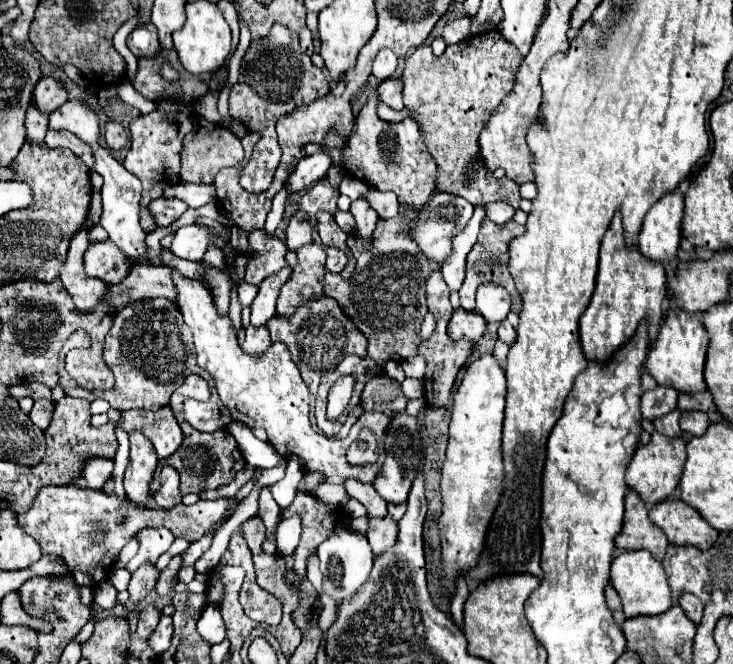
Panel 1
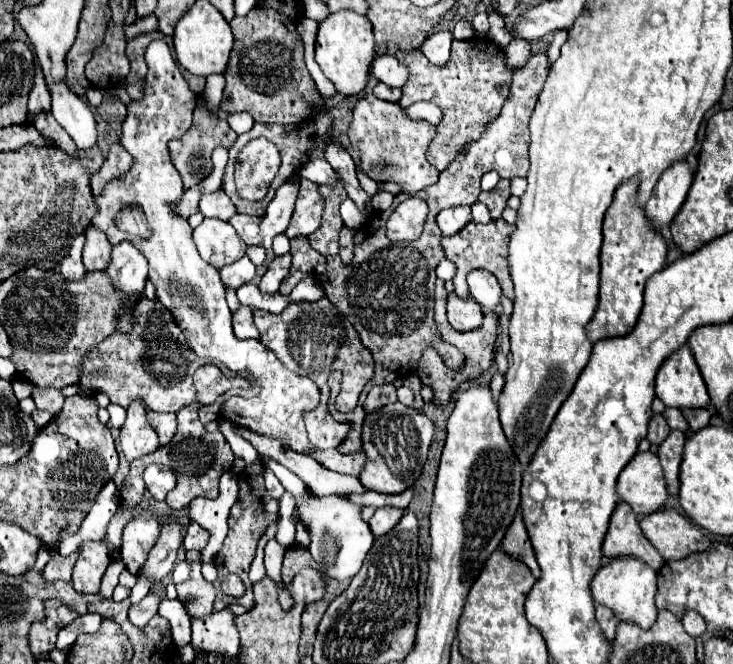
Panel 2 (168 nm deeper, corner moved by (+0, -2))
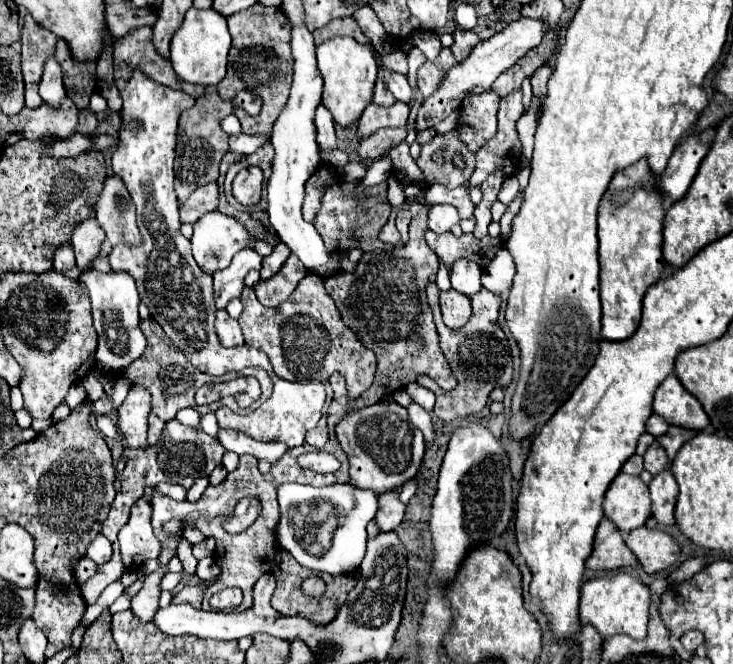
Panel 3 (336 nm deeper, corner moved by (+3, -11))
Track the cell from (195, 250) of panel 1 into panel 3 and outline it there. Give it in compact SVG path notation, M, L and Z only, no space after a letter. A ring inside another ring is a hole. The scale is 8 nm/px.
M213 210L213 212L207 212L203 214L195 224L193 224L193 236L191 236L191 250L193 250L193 258L195 262L199 264L199 268L205 272L205 274L213 274L217 270L223 270L231 264L233 256L243 250L243 248L253 248L255 252L259 252L261 256L267 256L269 250L273 250L273 246L269 242L257 242L253 240L253 236L247 232L247 228L237 222L235 218L231 216L225 216L221 214L219 210Z

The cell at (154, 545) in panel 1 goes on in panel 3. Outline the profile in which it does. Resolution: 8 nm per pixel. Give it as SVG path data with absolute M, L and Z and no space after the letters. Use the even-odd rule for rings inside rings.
M139 498L131 508L129 522L119 532L119 546L125 568L137 570L145 560L157 558L161 544L151 528L151 504Z

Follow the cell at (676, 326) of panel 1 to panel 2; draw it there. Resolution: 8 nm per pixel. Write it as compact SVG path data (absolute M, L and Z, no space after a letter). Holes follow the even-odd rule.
M682 345L660 365L656 395L666 407L708 407L710 397L688 345Z

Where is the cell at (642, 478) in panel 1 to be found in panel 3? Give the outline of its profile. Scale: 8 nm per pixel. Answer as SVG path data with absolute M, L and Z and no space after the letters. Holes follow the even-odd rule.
M623 472L617 474L609 490L605 492L603 514L621 532L643 526L651 516L651 498L641 478Z

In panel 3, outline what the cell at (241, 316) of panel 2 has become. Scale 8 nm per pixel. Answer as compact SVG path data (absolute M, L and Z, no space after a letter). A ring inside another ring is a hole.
M217 310L217 318L215 318L215 332L217 338L223 346L237 346L243 344L243 336L241 336L241 326L237 320L233 320L227 310Z

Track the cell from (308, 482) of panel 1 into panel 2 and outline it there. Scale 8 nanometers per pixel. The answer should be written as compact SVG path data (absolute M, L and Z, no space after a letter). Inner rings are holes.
M240 429L240 435L246 441L250 441L258 453L276 459L278 463L288 467L294 475L298 475L304 481L308 495L314 499L320 499L326 495L340 495L340 491L344 495L366 493L366 487L360 483L358 477L328 471L320 463L316 463L312 457L300 455L296 451L288 451L286 447L282 447L282 443L276 443L276 439L264 439L262 435L254 435L254 431L248 431L248 429Z

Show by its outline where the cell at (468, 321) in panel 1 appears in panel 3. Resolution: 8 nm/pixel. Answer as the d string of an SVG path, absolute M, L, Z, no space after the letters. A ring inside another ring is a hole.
M441 290L439 292L439 302L441 302L441 312L443 312L443 322L457 330L461 328L469 316L471 316L471 300L457 292L457 290Z

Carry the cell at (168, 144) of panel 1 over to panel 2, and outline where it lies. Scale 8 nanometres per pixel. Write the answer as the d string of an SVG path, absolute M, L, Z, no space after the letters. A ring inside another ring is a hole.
M152 41L148 45L146 63L148 63L148 79L146 79L144 99L132 101L128 105L128 117L124 119L122 137L120 137L120 145L134 157L134 163L128 169L128 173L108 181L104 193L94 197L98 211L90 221L92 227L104 231L112 245L120 241L130 241L140 249L140 253L150 263L150 279L156 285L158 301L172 311L178 327L186 335L188 347L198 357L220 361L230 371L238 375L246 375L248 379L254 379L260 385L260 393L256 397L240 397L240 395L230 397L222 405L224 419L228 419L230 423L238 427L252 429L258 435L278 439L284 447L296 453L310 455L322 467L330 471L358 477L366 465L364 451L340 453L338 447L318 449L308 439L302 415L318 405L320 391L316 383L308 377L300 377L288 371L284 363L260 341L256 339L238 341L234 337L232 311L228 309L228 303L224 299L224 285L220 281L220 273L216 267L212 267L200 257L200 253L196 251L196 245L192 243L192 227L188 225L188 221L176 217L170 207L172 203L180 199L180 195L184 193L184 187L182 187L182 179L176 167L170 161L168 141L182 137L192 125L192 113L196 109L198 95L190 91L188 83L184 81L164 41ZM132 205L142 207L152 227L150 239L124 233L116 227L116 215L120 215L126 207L132 207Z

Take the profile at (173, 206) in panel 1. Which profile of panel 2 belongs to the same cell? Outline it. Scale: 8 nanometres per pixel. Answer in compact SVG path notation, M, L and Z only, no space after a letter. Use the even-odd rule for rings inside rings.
M196 185L196 187L192 187L192 189L184 191L182 199L180 199L180 201L178 201L178 205L174 207L176 215L178 215L178 217L182 217L182 219L188 219L192 213L196 213L196 211L198 211L198 201L200 201L200 187Z

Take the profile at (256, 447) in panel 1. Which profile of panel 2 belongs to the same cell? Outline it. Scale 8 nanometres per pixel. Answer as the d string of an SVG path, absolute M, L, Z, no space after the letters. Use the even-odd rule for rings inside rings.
M260 455L260 461L262 461L264 469L270 469L280 479L284 489L294 495L296 507L300 509L300 521L304 521L308 525L310 535L312 535L312 543L310 543L308 551L312 553L320 571L328 579L350 581L360 571L364 557L366 557L368 549L372 547L372 539L374 539L368 523L364 523L360 517L360 507L350 503L344 495L328 495L324 499L312 499L306 493L304 483L292 471L288 471L284 465L280 465L278 461L274 461L266 455Z

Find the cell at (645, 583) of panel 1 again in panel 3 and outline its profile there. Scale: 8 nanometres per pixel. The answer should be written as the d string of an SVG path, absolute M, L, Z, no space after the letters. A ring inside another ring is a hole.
M611 574L603 578L593 578L581 586L579 600L579 620L581 624L591 624L603 638L615 634L627 634L635 640L647 636L647 618L649 618L649 588L629 574Z

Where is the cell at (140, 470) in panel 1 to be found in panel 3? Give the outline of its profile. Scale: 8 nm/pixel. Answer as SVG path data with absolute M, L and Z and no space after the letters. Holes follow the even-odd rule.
M133 384L117 410L117 426L129 448L147 446L147 414L151 412L151 394L145 386Z

